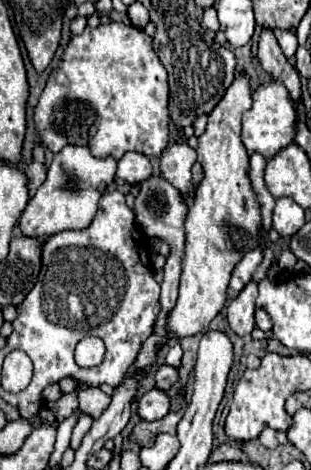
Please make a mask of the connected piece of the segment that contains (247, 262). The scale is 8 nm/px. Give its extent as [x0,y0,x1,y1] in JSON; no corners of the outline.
[229,246,263,292]

